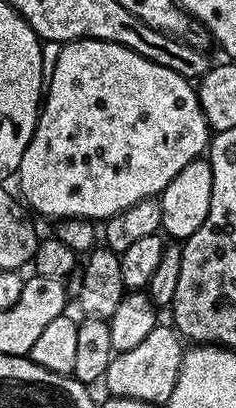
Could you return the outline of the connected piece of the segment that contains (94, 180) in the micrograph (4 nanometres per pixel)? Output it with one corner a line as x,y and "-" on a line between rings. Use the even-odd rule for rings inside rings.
74,40
64,43
58,50
59,57
56,58
55,65
52,68
50,65
49,68
49,83
45,88
39,120
35,123
35,133
29,146
25,146
25,154
21,158
17,173
20,192
18,195
36,217
48,216
51,220
64,222
73,219
106,222
111,217
129,210
137,202
158,197
165,190
165,186
169,186
169,182
173,182
173,178
177,178
177,174
181,174
181,170
189,166
189,162
200,159
208,151
213,133
207,126
207,116
201,110
199,94
192,81
173,70
168,70
166,66
157,66
157,62
149,62
149,58
141,58
141,54
108,40

